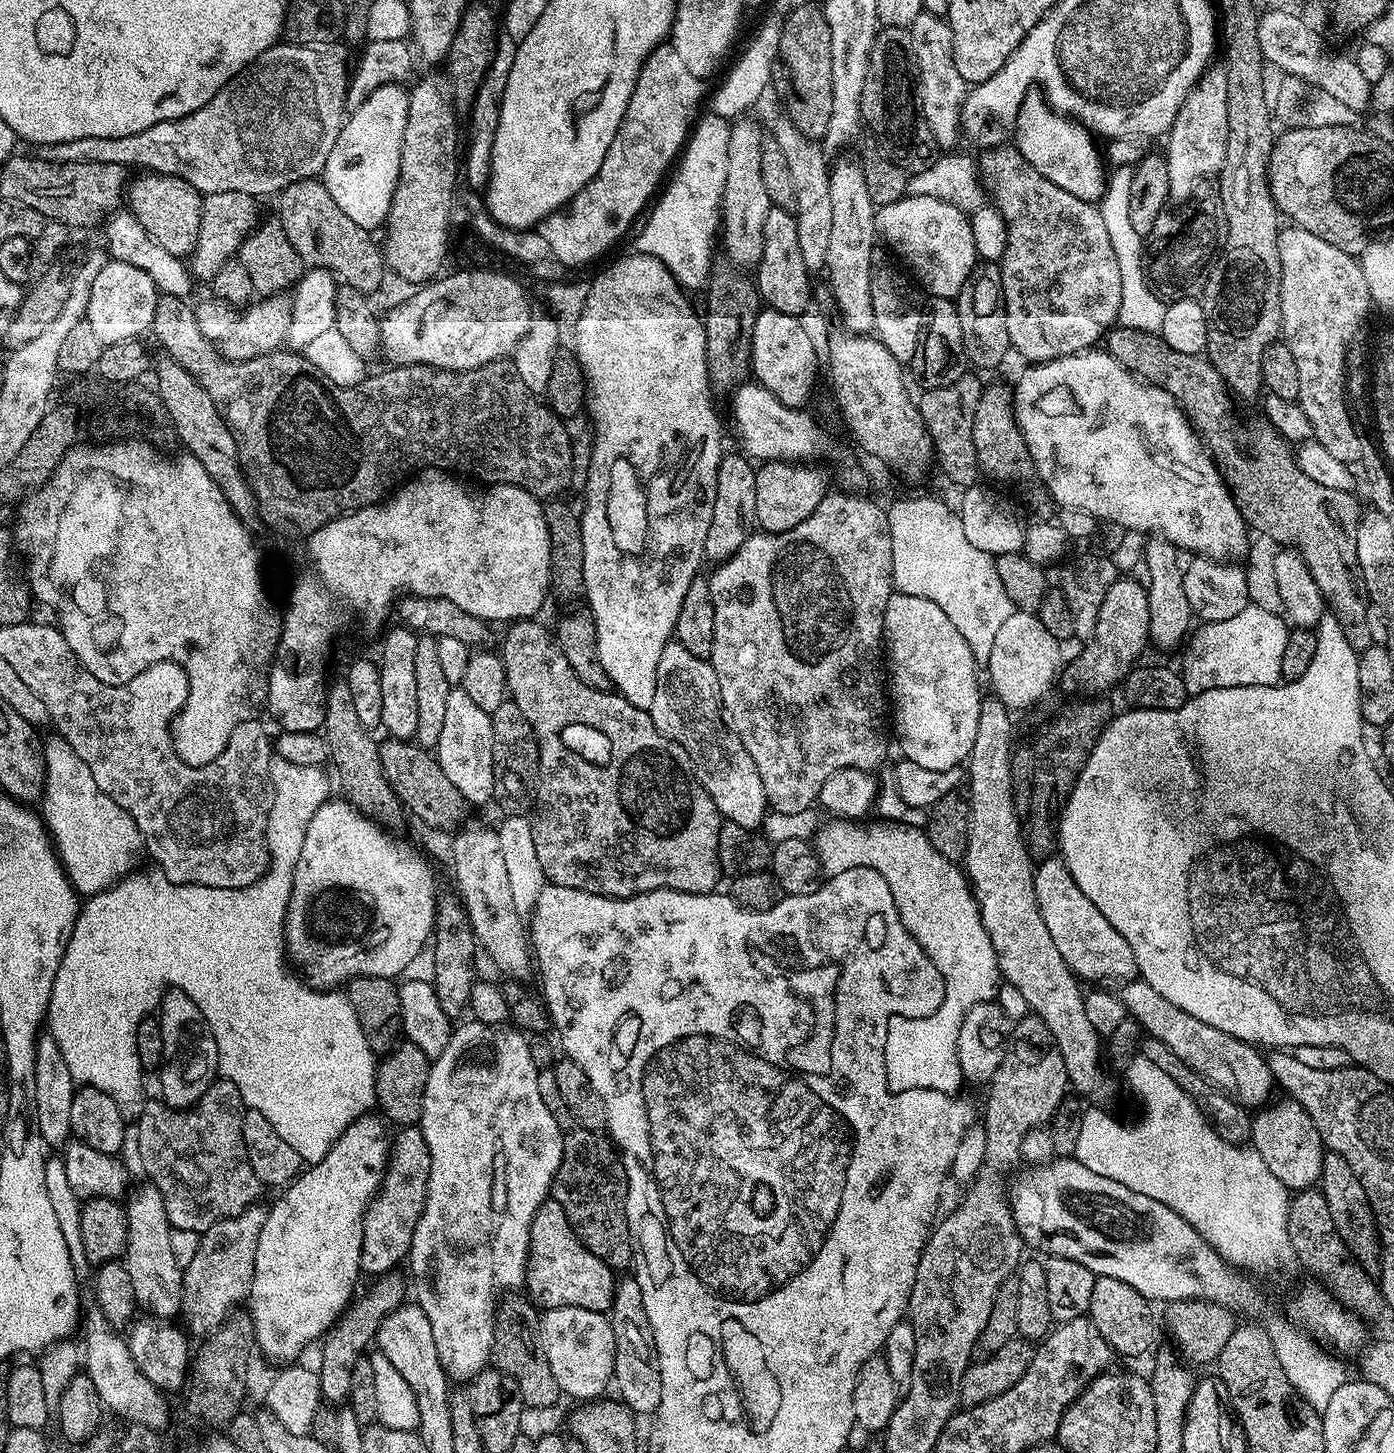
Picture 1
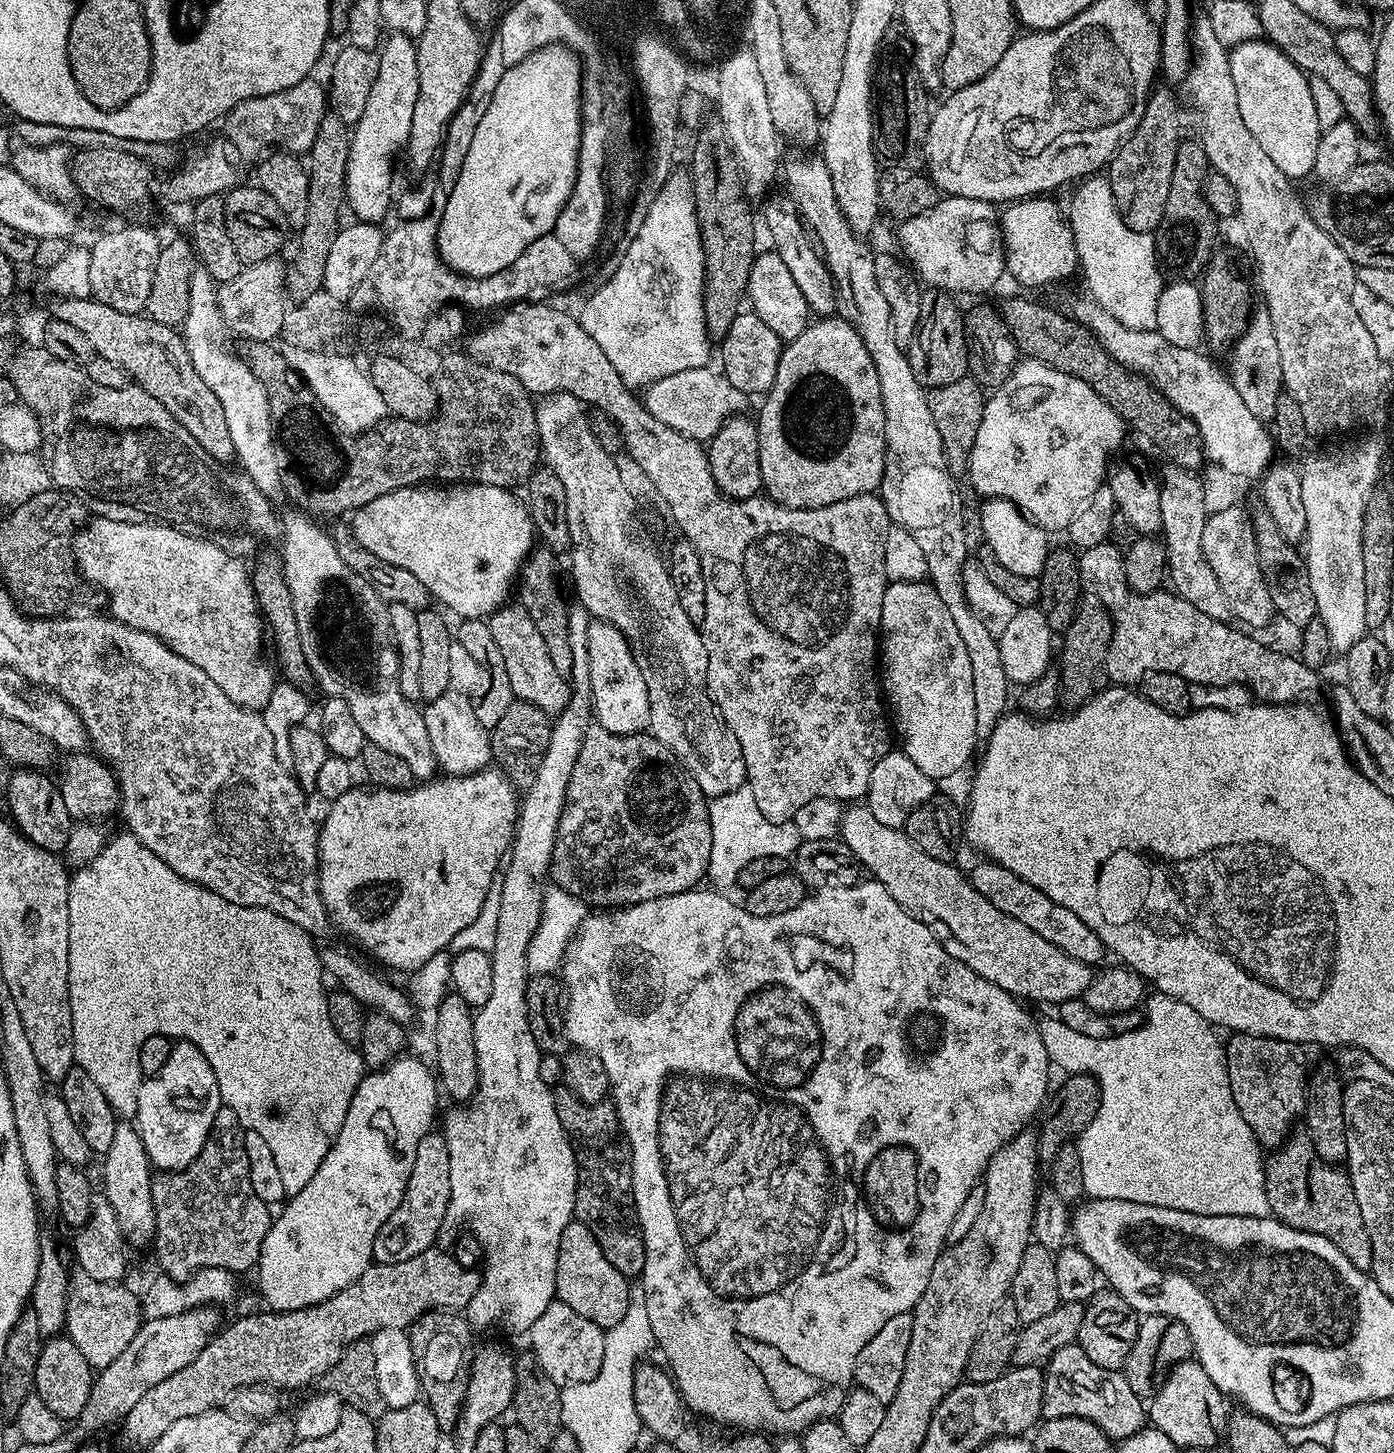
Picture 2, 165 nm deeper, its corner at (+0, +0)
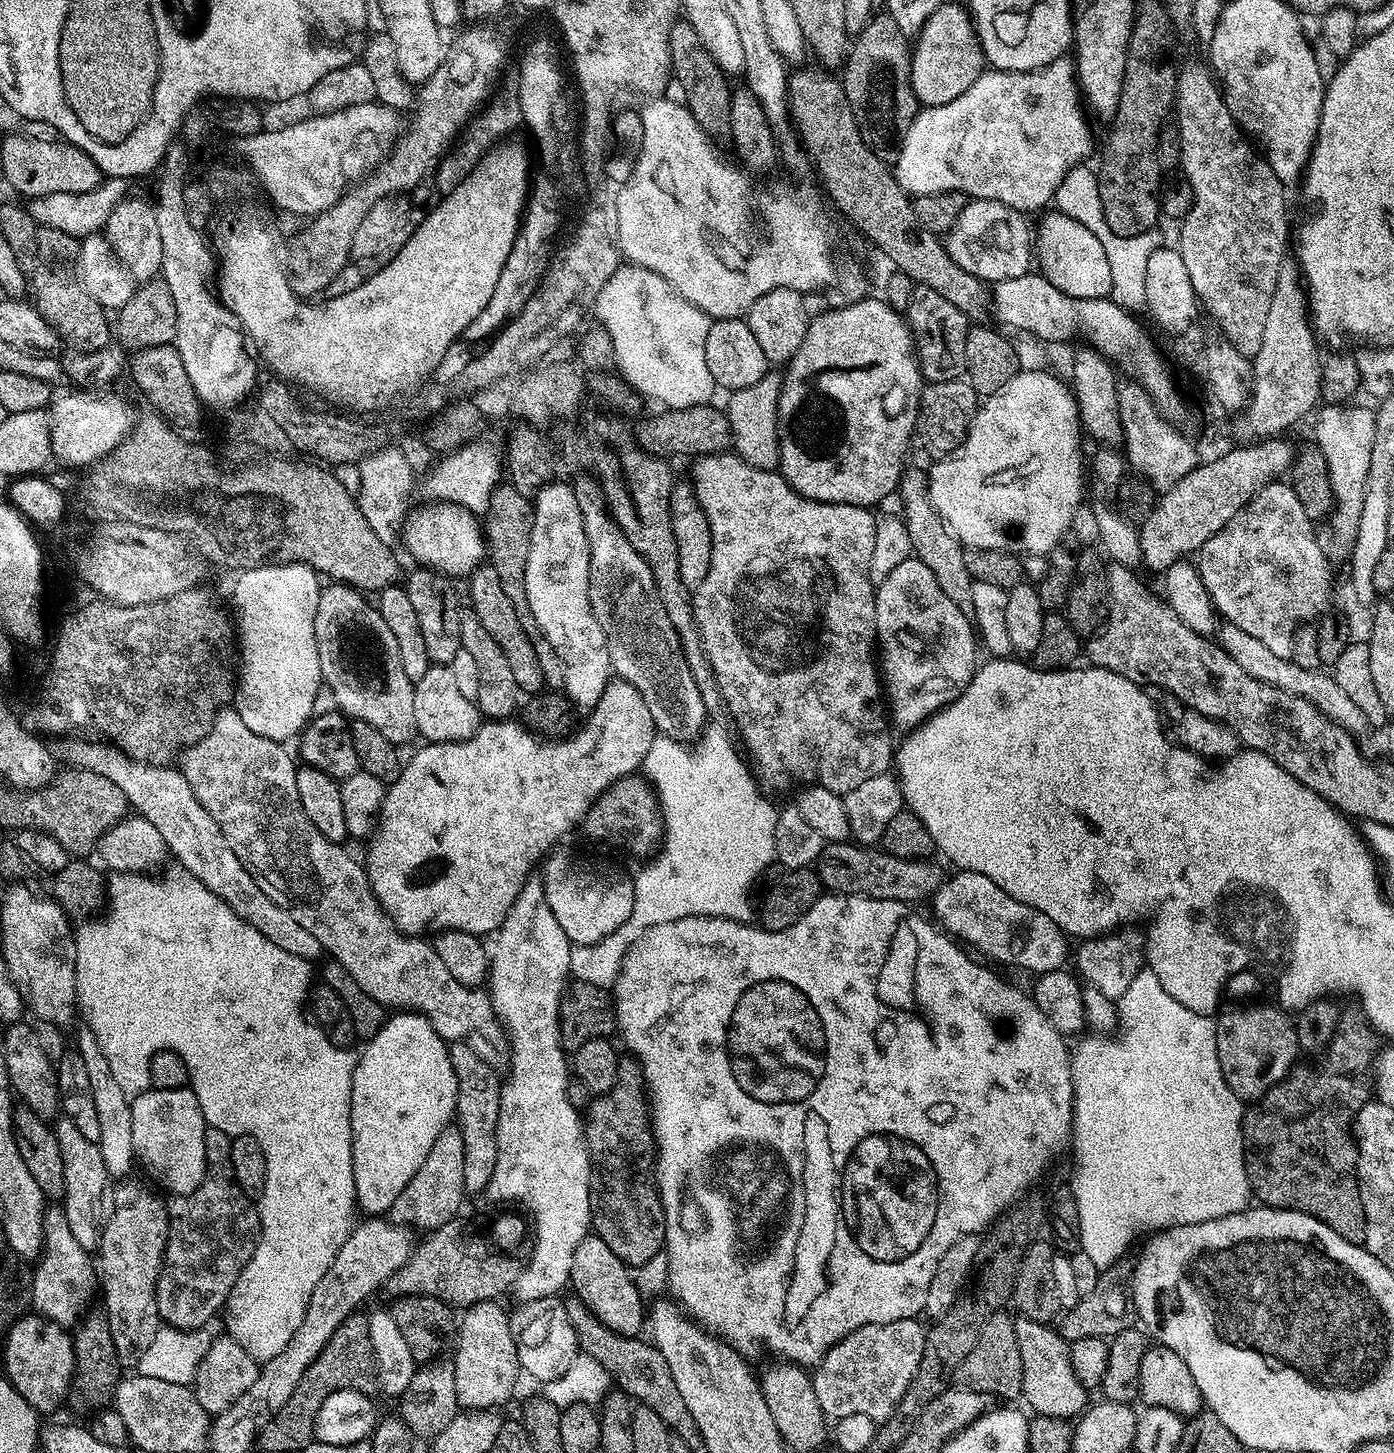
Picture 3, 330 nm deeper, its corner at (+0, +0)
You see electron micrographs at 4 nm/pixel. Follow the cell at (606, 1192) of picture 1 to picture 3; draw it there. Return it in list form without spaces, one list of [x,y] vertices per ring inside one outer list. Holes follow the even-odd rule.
[[[624,1054],[618,1062],[618,1074],[610,1090],[599,1093],[582,1116],[588,1161],[592,1163],[590,1182],[591,1231],[629,1269],[637,1270],[665,1249],[666,1222],[656,1189],[650,1101],[644,1072],[635,1056]]]

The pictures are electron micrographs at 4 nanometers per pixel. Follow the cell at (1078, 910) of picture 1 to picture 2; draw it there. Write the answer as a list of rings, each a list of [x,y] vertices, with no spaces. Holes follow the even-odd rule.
[[[999,862],[983,863],[970,872],[972,885],[974,890],[978,890],[978,894],[994,902],[994,906],[998,906],[998,910],[1002,910],[1010,918],[1016,918],[1023,925],[1030,926],[1034,934],[1042,934],[1046,942],[1054,942],[1054,946],[1061,948],[1070,958],[1078,958],[1078,962],[1083,964],[1099,965],[1099,960],[1106,956],[1104,941],[1098,938],[1098,934],[1094,934],[1090,926],[1086,926],[1086,922],[1082,922],[1082,918],[1078,918],[1078,914],[1074,914],[1074,910],[1066,910],[1066,906],[1051,900],[1049,896],[1042,894],[1042,890],[1038,890],[1030,882],[1024,882]]]

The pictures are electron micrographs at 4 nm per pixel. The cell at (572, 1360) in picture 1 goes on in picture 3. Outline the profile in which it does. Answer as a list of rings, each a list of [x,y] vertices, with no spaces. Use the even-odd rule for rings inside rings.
[[[556,1296],[541,1300],[529,1300],[519,1305],[520,1309],[511,1313],[514,1346],[517,1347],[518,1362],[525,1377],[533,1376],[539,1382],[547,1382],[566,1374],[570,1362],[580,1352],[580,1343],[570,1324],[565,1301]]]

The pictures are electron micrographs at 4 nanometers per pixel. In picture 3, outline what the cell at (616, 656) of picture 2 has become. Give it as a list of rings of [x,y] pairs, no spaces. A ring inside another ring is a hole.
[[[613,678],[608,681],[602,698],[596,703],[595,708],[587,713],[588,725],[580,728],[576,736],[568,736],[565,740],[552,740],[556,738],[541,738],[531,728],[525,726],[519,719],[488,720],[481,723],[480,728],[468,740],[457,744],[433,744],[425,743],[425,748],[420,748],[412,756],[412,761],[405,763],[400,769],[398,778],[387,785],[384,794],[384,806],[380,810],[378,823],[370,837],[372,845],[368,848],[368,860],[366,859],[366,871],[368,881],[372,887],[372,893],[380,909],[392,919],[394,926],[408,936],[423,937],[424,932],[438,933],[444,930],[462,930],[466,934],[474,934],[481,938],[495,933],[502,926],[510,906],[514,906],[514,898],[518,898],[521,886],[529,879],[532,867],[539,865],[542,858],[547,857],[553,851],[552,848],[559,842],[560,836],[564,836],[572,827],[579,825],[584,815],[590,810],[593,800],[596,800],[614,782],[618,782],[623,776],[633,775],[643,765],[646,758],[646,750],[650,750],[650,742],[658,735],[654,726],[654,718],[650,718],[650,710],[630,686],[630,682]]]

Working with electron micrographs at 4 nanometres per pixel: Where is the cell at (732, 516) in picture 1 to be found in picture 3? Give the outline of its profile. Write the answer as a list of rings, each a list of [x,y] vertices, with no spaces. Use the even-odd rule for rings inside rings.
[[[770,370],[754,386],[742,386],[731,393],[726,403],[728,421],[732,431],[732,448],[747,464],[767,472],[779,469],[780,435],[778,434],[778,398],[784,377],[779,371]]]

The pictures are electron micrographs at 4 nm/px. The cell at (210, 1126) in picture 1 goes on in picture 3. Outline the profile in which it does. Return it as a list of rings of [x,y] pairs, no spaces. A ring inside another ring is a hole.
[[[205,1127],[204,1141],[206,1142],[206,1174],[202,1178],[202,1186],[198,1186],[198,1190],[194,1190],[194,1194],[189,1196],[172,1196],[167,1201],[168,1245],[164,1247],[164,1265],[160,1268],[160,1277],[156,1283],[156,1305],[158,1306],[158,1314],[161,1321],[167,1327],[180,1328],[184,1332],[203,1329],[205,1326],[211,1325],[210,1322],[215,1316],[217,1319],[218,1313],[228,1303],[228,1295],[234,1286],[234,1282],[238,1282],[238,1274],[242,1274],[246,1262],[250,1262],[250,1258],[256,1249],[256,1237],[260,1235],[260,1214],[257,1205],[240,1189],[240,1183],[234,1178],[234,1166],[230,1162],[232,1137],[217,1128]]]

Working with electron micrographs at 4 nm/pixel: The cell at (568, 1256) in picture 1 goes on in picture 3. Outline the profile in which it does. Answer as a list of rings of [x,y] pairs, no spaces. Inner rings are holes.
[[[594,1234],[582,1238],[574,1250],[574,1266],[572,1267],[571,1291],[598,1317],[610,1330],[619,1336],[639,1337],[640,1332],[646,1328],[646,1303],[645,1297],[637,1288],[633,1273],[628,1265],[623,1264]]]

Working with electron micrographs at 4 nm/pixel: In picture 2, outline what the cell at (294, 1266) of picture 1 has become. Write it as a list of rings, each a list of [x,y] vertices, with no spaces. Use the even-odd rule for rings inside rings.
[[[401,1054],[396,1059],[391,1060],[385,1068],[372,1070],[361,1076],[360,1085],[356,1087],[356,1093],[352,1096],[350,1106],[346,1110],[346,1122],[342,1122],[342,1130],[338,1130],[336,1141],[330,1146],[326,1158],[322,1158],[322,1166],[318,1166],[318,1170],[314,1170],[314,1178],[310,1178],[310,1182],[306,1182],[306,1186],[302,1186],[302,1190],[298,1190],[298,1194],[287,1197],[286,1203],[279,1209],[281,1212],[278,1212],[278,1215],[273,1219],[270,1230],[262,1242],[258,1265],[260,1292],[264,1295],[265,1302],[268,1303],[265,1305],[271,1311],[289,1312],[290,1310],[302,1310],[314,1306],[360,1279],[361,1274],[365,1272],[369,1264],[373,1263],[374,1238],[378,1238],[378,1230],[382,1230],[382,1222],[386,1222],[386,1218],[390,1218],[390,1214],[394,1214],[394,1210],[398,1210],[398,1206],[406,1194],[406,1182],[410,1182],[410,1170],[414,1170],[414,1158],[418,1154],[418,1142],[422,1142],[425,1134],[433,1131],[434,1128],[432,1119],[436,1116],[437,1077],[429,1065],[428,1069],[418,1057],[408,1055]]]

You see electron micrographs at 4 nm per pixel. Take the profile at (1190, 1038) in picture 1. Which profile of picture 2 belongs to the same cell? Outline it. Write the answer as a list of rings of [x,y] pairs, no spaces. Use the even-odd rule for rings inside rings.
[[[852,806],[847,809],[840,823],[839,839],[853,852],[865,869],[918,922],[922,922],[938,938],[938,942],[946,950],[948,956],[953,956],[959,964],[968,964],[986,982],[994,982],[1002,990],[1019,998],[1021,1001],[1045,1000],[1052,1006],[1059,1006],[1067,1000],[1079,1000],[1084,991],[1090,987],[1094,979],[1094,968],[1091,964],[1078,962],[1078,958],[1070,958],[1054,942],[1046,942],[1042,934],[1034,934],[1030,926],[1023,925],[1016,918],[1010,918],[994,902],[990,902],[978,890],[974,890],[971,879],[964,876],[955,867],[955,863],[930,858],[926,850],[922,850],[908,836],[907,832],[899,828],[884,826],[874,818],[874,814],[867,806]]]

